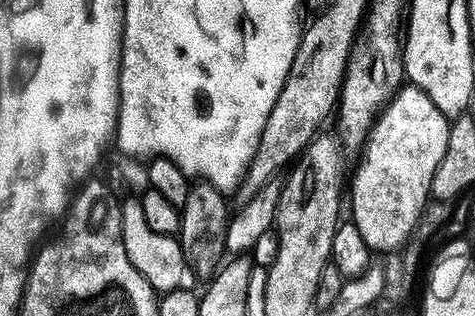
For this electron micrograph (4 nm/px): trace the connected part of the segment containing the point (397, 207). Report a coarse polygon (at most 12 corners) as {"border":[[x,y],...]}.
{"border":[[413,86],[378,113],[348,184],[375,253],[401,249],[448,150]]}

